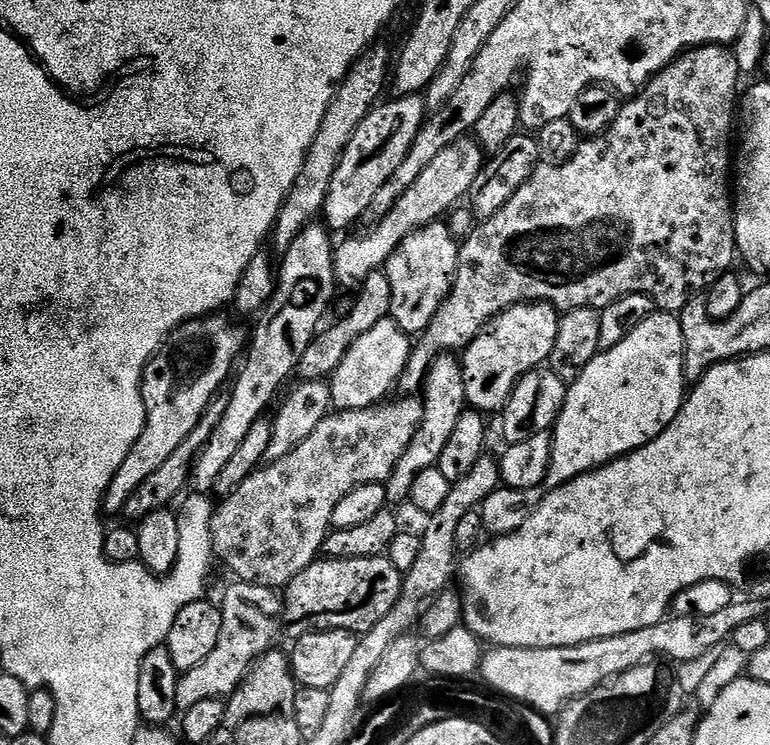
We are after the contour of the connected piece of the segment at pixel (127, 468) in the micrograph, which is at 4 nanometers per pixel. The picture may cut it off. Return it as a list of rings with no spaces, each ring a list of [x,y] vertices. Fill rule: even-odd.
[[[213,314],[181,324],[167,347],[153,356],[151,363],[144,368],[144,382],[140,387],[148,415],[144,433],[138,438],[138,442],[134,442],[134,450],[130,450],[130,454],[126,456],[126,462],[122,462],[122,466],[118,468],[118,474],[114,474],[114,482],[110,482],[102,505],[105,513],[123,513],[128,507],[128,500],[140,489],[142,482],[146,482],[146,478],[150,478],[150,474],[154,474],[154,470],[158,470],[158,466],[162,466],[162,462],[166,462],[166,458],[170,458],[170,454],[174,454],[174,450],[178,450],[178,446],[186,442],[194,426],[198,426],[198,422],[203,418],[205,410],[221,395],[220,387],[227,380],[229,383],[245,348],[246,336],[244,340],[243,330],[238,325],[231,324],[224,314]]]

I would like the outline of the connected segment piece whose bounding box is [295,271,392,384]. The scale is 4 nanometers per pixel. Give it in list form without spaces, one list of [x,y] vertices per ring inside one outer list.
[[[383,271],[374,273],[369,280],[359,285],[356,294],[356,301],[353,302],[348,316],[342,317],[337,324],[329,323],[327,327],[316,333],[310,346],[306,346],[306,354],[302,354],[296,367],[295,379],[299,383],[327,381],[340,369],[342,360],[346,358],[350,348],[358,342],[358,338],[362,338],[368,330],[374,330],[378,322],[389,319],[392,295],[390,294],[390,278],[387,274]]]

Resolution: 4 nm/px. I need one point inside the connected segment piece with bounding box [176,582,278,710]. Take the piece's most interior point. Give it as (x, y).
(247, 632)

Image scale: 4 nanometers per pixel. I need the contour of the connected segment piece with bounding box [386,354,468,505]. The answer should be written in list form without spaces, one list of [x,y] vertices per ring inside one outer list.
[[[442,355],[432,363],[428,377],[424,379],[422,399],[424,401],[422,426],[418,434],[414,434],[414,442],[410,442],[410,446],[406,448],[406,454],[402,454],[394,474],[388,479],[386,485],[388,499],[393,505],[405,503],[418,476],[424,470],[430,470],[439,465],[442,450],[446,450],[446,442],[450,442],[450,436],[454,434],[454,426],[458,426],[458,418],[462,418],[466,410],[468,399],[464,370],[461,361],[455,355]]]

